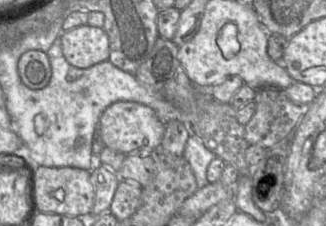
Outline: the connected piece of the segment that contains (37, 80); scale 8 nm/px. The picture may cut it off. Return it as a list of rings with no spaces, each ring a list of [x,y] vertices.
[[[29,50],[18,61],[18,73],[22,82],[30,89],[46,87],[51,78],[51,65],[47,52]]]

